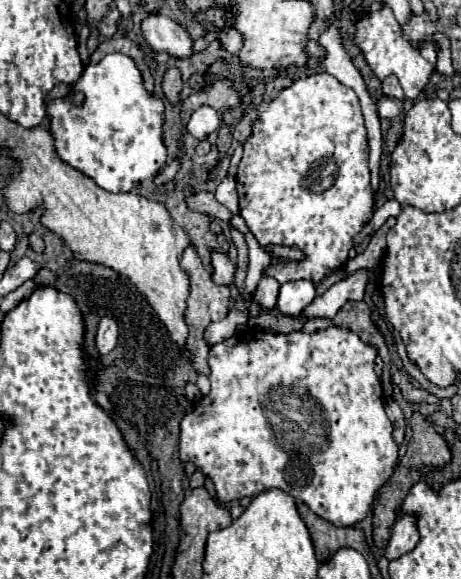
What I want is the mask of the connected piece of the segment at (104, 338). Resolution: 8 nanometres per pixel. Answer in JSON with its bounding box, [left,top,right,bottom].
[96,317,118,355]

